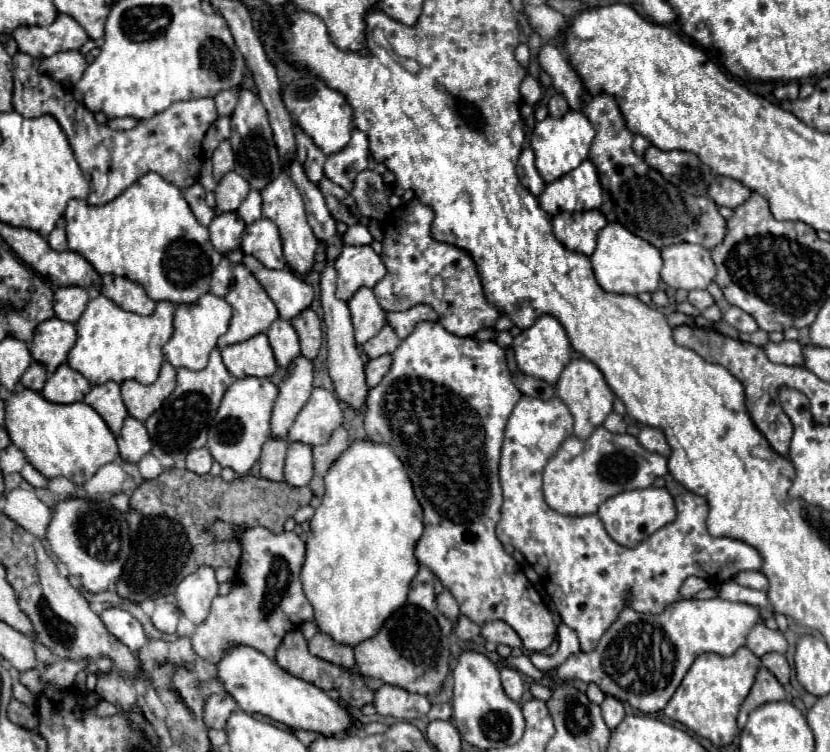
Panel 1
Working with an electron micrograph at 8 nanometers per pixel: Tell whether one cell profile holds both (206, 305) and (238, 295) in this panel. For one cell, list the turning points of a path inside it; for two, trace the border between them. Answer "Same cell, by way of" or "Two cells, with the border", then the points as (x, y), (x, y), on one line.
Two cells, with the border (218, 347), (219, 338), (223, 334), (225, 334), (225, 332), (227, 332), (232, 318), (232, 308), (231, 306), (229, 306), (229, 303), (224, 298)

